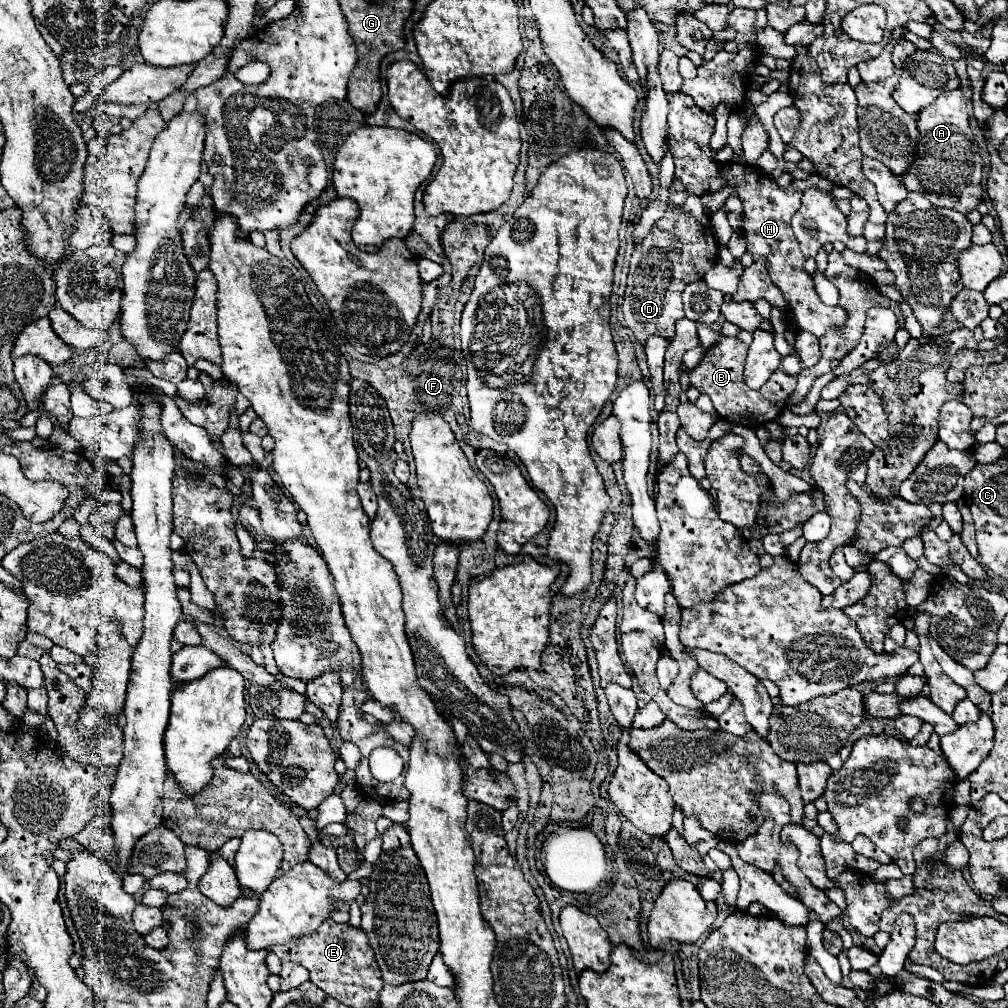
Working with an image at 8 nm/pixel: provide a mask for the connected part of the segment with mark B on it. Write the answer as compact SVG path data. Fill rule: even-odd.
M722 336L718 340L718 344L714 344L710 350L706 350L702 364L696 370L692 370L688 376L690 376L690 384L694 388L698 388L698 392L708 394L712 398L714 408L720 414L720 418L724 418L732 424L760 428L762 424L774 420L782 412L786 398L796 388L796 378L788 376L782 370L776 370L760 390L752 390L746 386L744 374L742 374L744 372L744 358L746 358L746 344L742 344L736 338Z

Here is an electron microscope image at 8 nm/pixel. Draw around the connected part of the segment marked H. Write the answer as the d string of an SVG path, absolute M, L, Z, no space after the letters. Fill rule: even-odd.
M734 158L728 162L728 176L724 176L730 186L736 188L738 198L744 202L744 232L746 232L746 244L754 258L764 256L768 260L768 272L772 282L784 292L794 318L798 326L806 332L812 332L814 336L822 336L828 330L840 330L844 326L844 318L848 316L844 308L840 306L826 306L820 302L812 276L804 270L804 254L800 254L800 244L796 242L796 236L792 234L790 220L800 208L802 192L788 186L780 188L776 182L770 180L768 174L764 174L760 168L750 166L748 162Z

